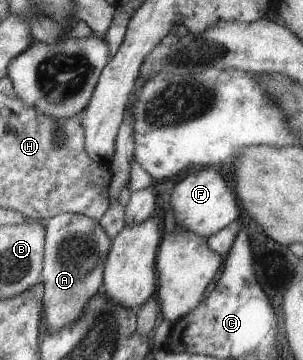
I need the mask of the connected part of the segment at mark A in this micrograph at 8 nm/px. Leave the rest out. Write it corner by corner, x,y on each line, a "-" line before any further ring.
60,213
52,218
46,219
44,226
44,256
41,270
41,284
43,286
42,293
42,319
41,319
41,335
55,334
59,328
73,324
85,310
85,304
89,300
89,296
95,296
97,290
102,287
102,275
105,265
105,258
109,252
111,241
109,236
102,230
98,222
93,218
76,214
76,213

